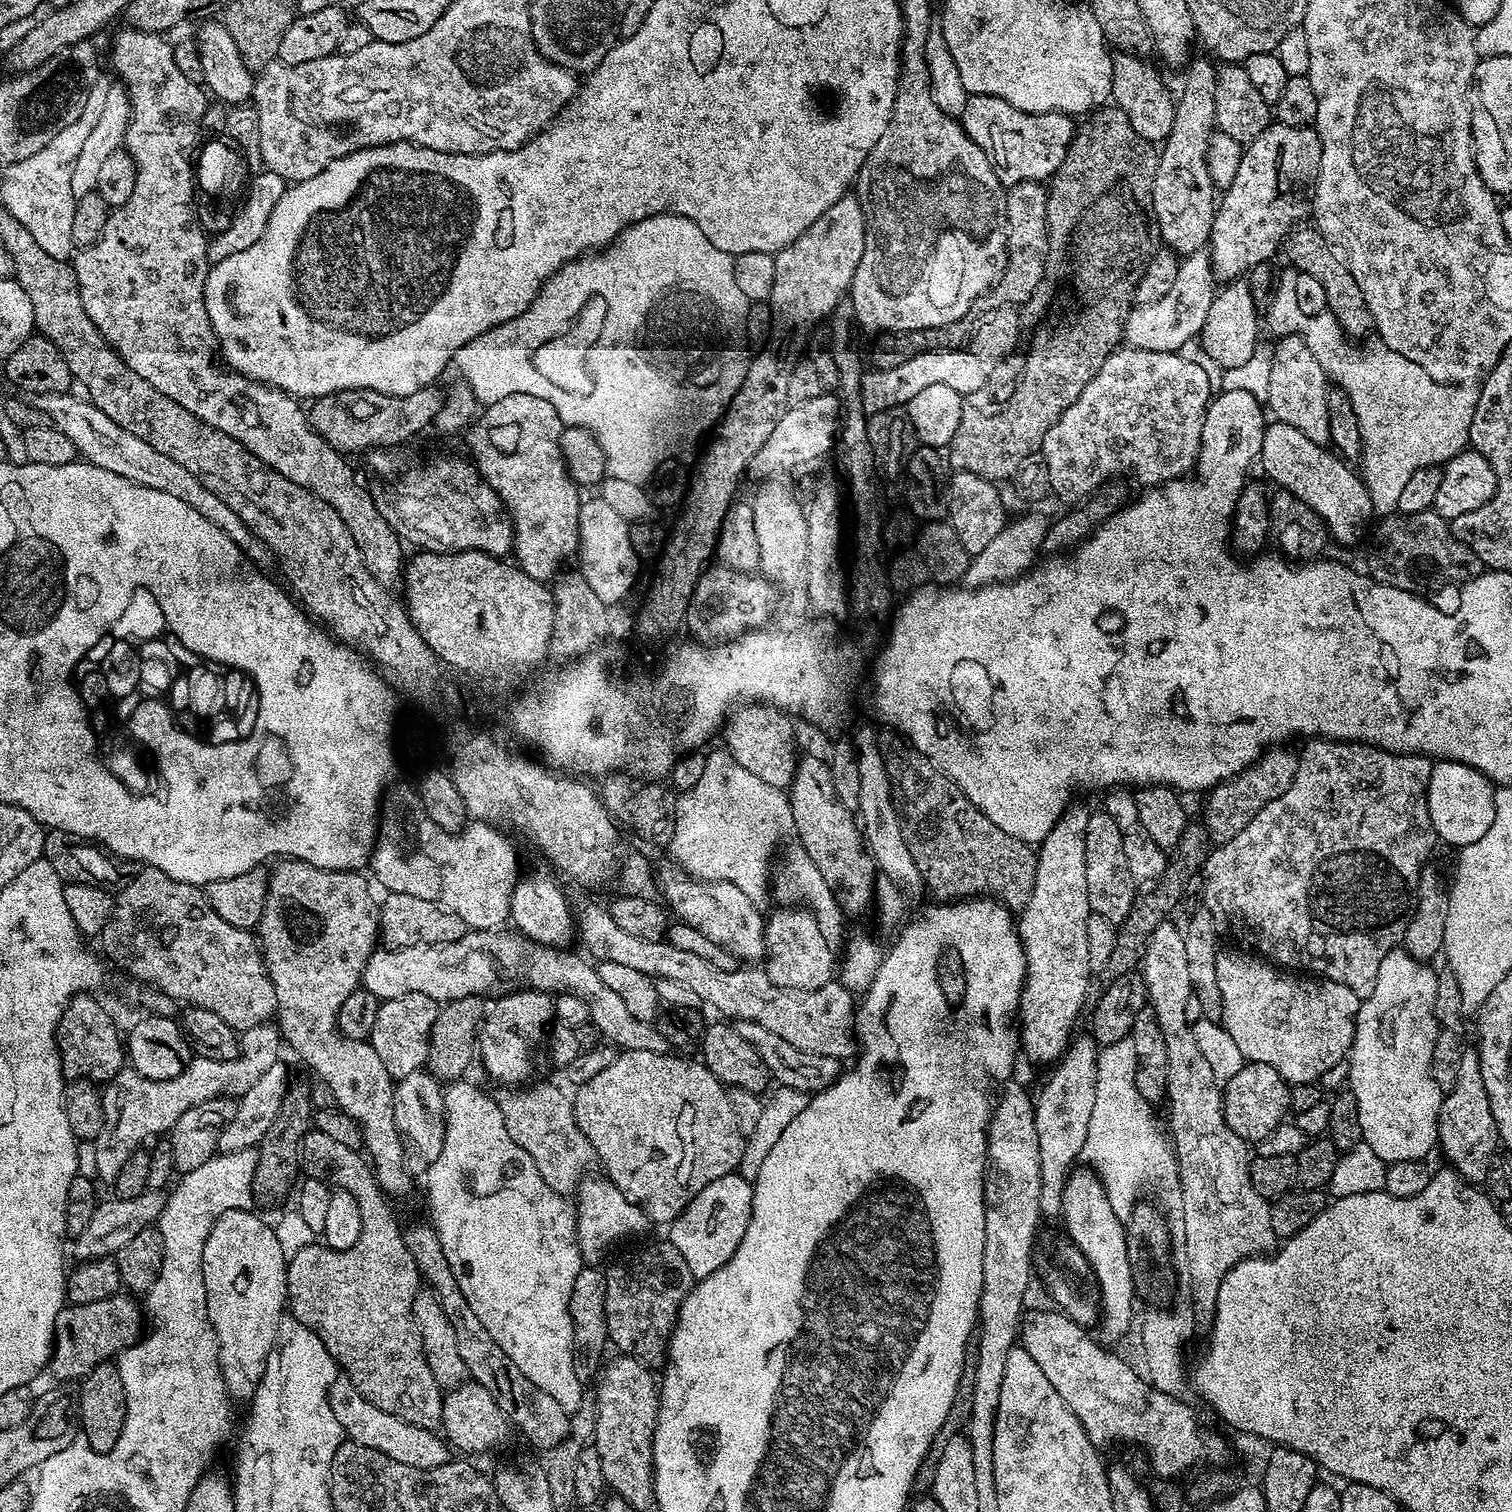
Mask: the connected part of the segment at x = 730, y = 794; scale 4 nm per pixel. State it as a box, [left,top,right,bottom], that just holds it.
[670,750,792,894]

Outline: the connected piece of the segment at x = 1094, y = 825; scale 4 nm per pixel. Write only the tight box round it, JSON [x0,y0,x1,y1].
[1086,810,1138,925]

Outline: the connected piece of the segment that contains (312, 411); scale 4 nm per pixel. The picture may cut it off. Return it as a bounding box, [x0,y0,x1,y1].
[307,386,444,452]

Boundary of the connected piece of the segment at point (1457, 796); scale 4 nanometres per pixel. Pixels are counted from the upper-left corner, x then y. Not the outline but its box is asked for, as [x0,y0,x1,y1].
[1428,760,1496,850]

